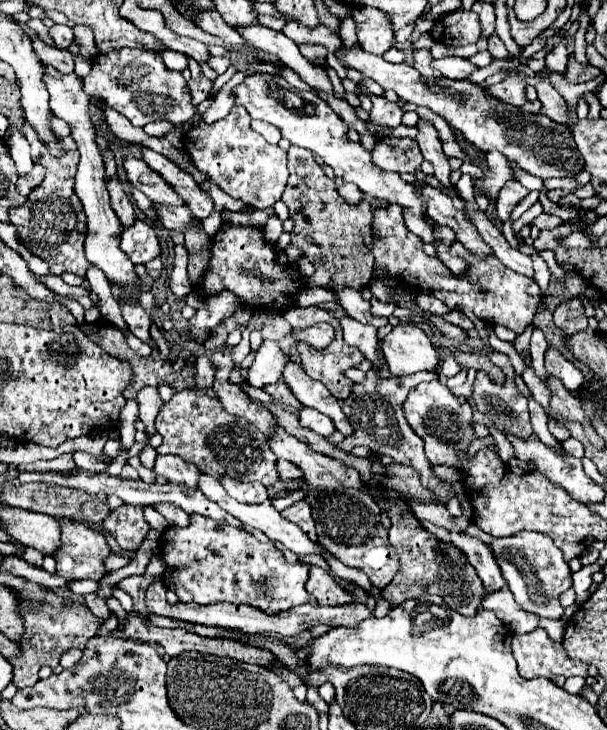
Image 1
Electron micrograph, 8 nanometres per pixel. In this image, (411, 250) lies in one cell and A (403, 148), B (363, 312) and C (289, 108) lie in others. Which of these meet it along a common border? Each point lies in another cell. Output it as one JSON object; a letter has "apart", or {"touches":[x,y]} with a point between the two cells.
{"A":"apart","B":"apart","C":{"touches":[405,224]}}

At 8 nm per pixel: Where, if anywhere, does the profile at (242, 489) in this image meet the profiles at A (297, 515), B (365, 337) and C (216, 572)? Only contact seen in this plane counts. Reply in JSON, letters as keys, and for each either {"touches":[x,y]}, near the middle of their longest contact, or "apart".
{"A":"apart","B":"apart","C":"apart"}

